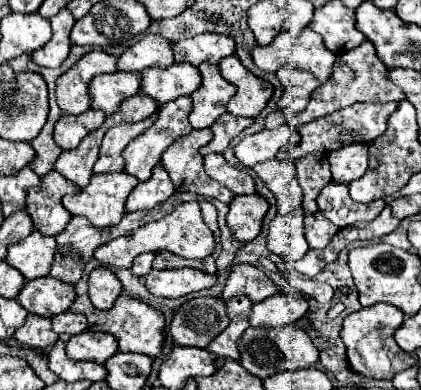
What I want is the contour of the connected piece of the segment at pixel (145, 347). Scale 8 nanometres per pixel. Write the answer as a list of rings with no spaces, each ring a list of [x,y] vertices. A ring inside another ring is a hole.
[[[119,295],[117,301],[111,309],[119,307],[119,351],[159,357],[163,353],[163,313],[127,295]]]

